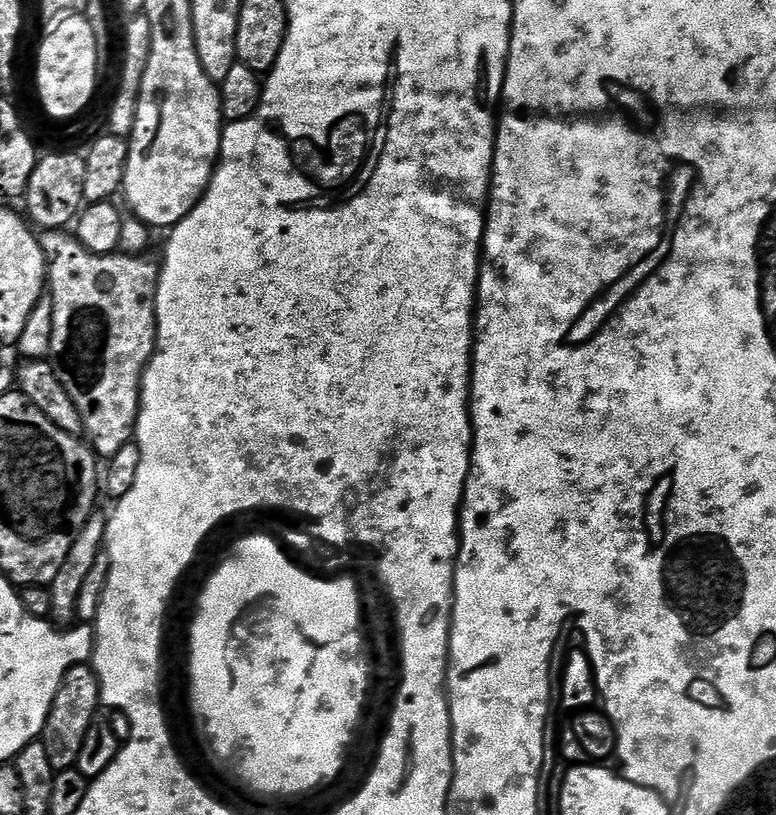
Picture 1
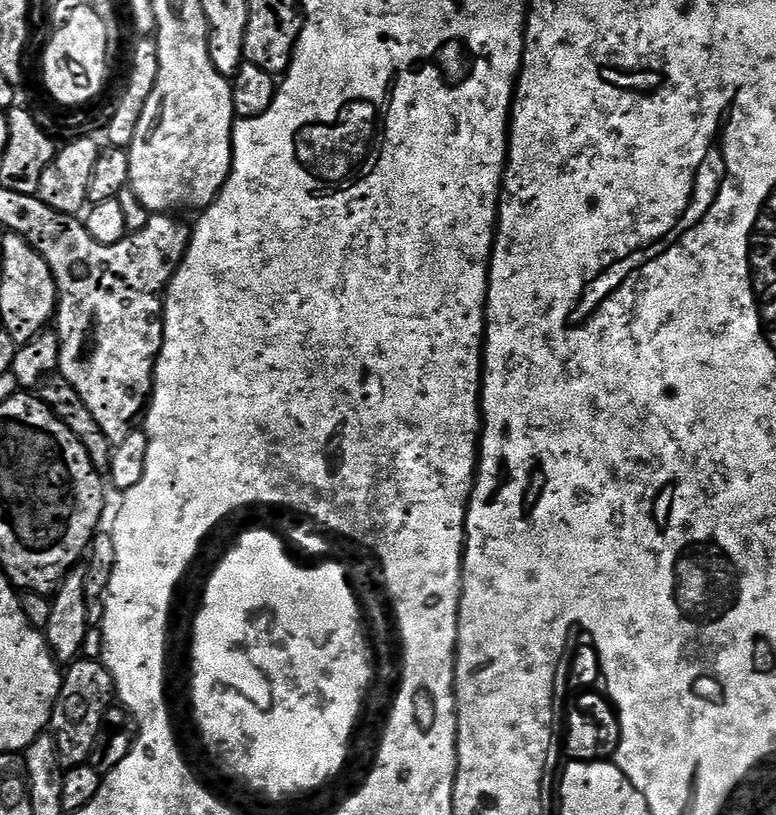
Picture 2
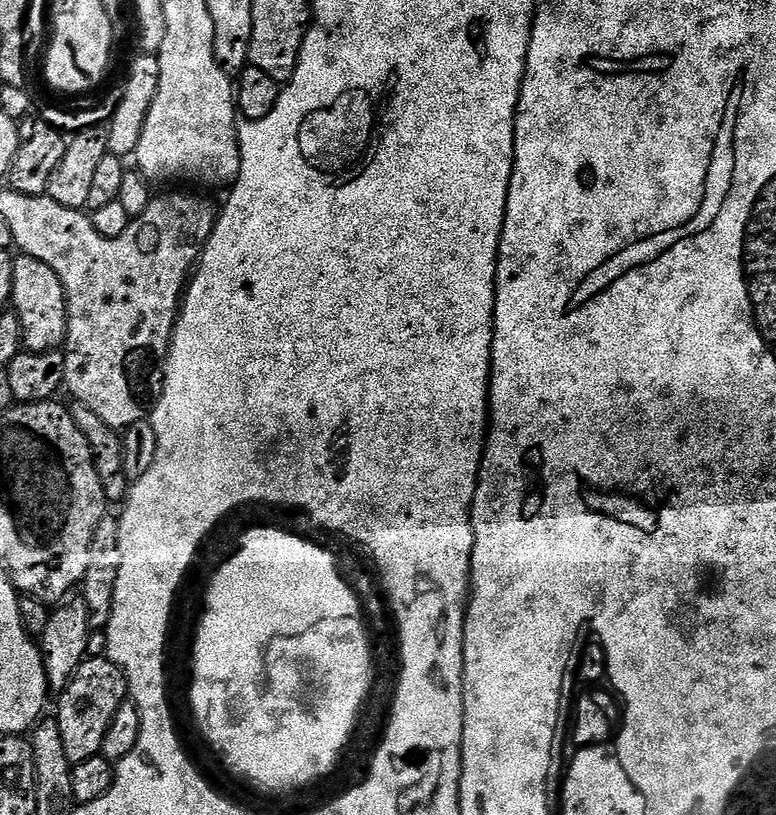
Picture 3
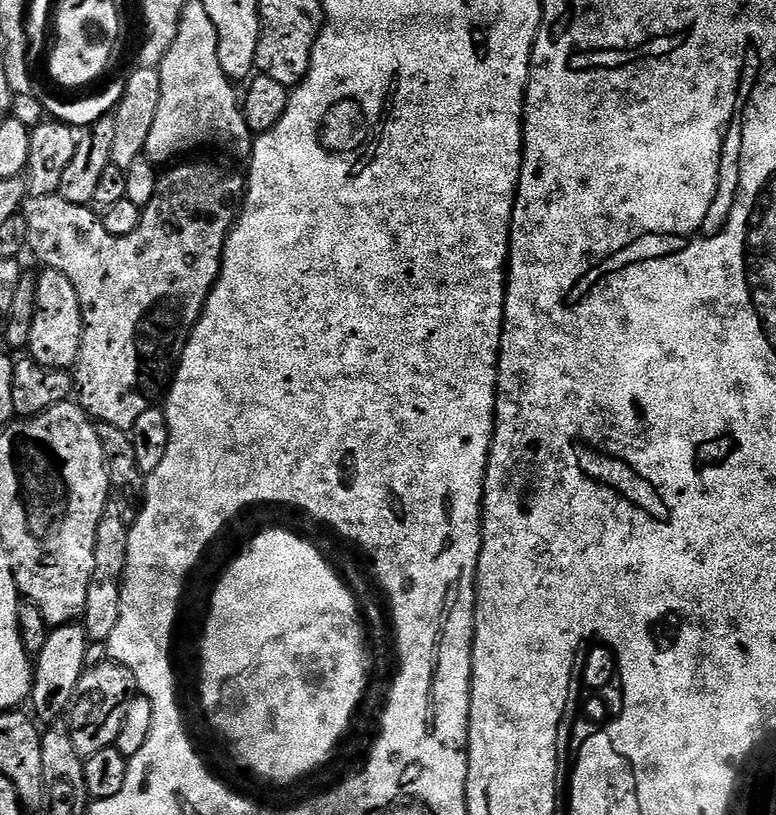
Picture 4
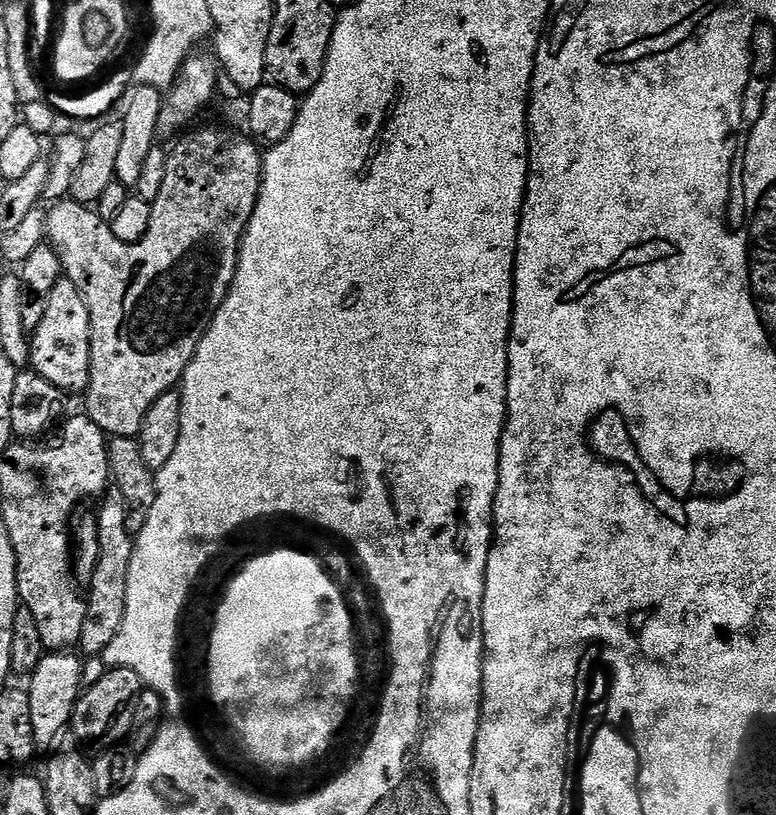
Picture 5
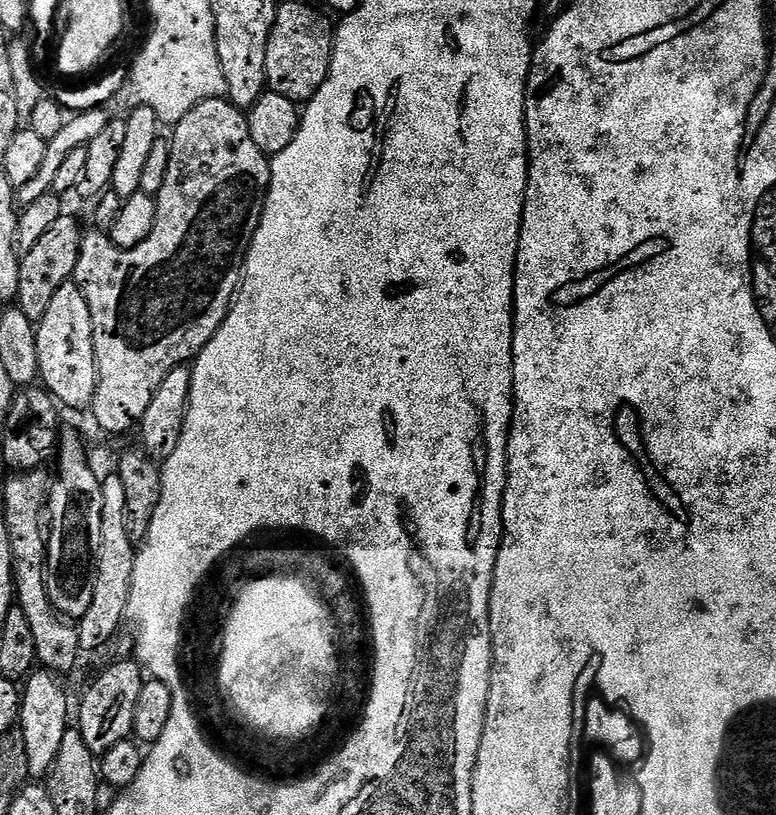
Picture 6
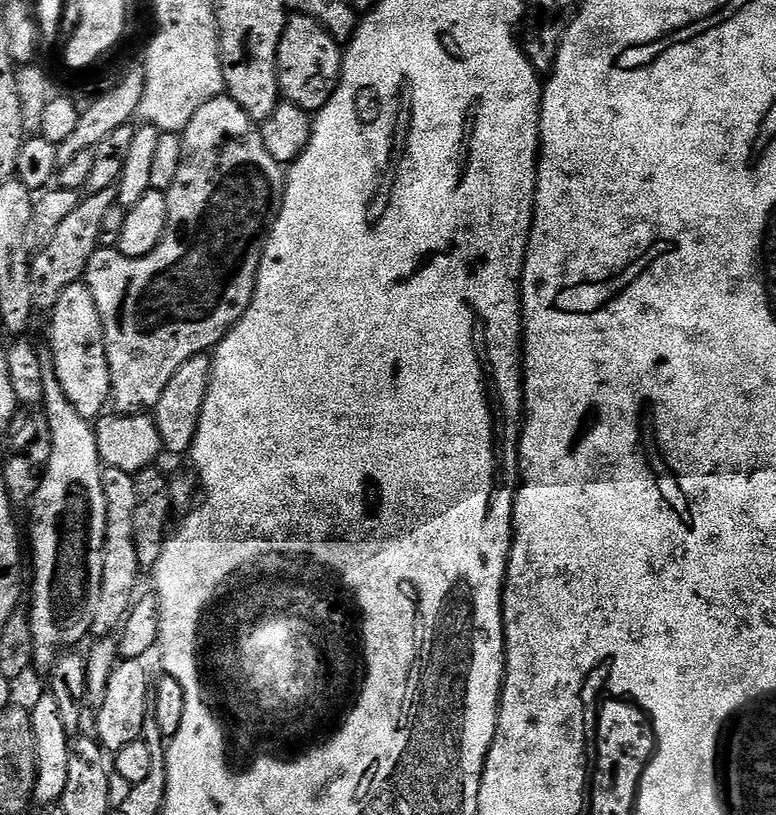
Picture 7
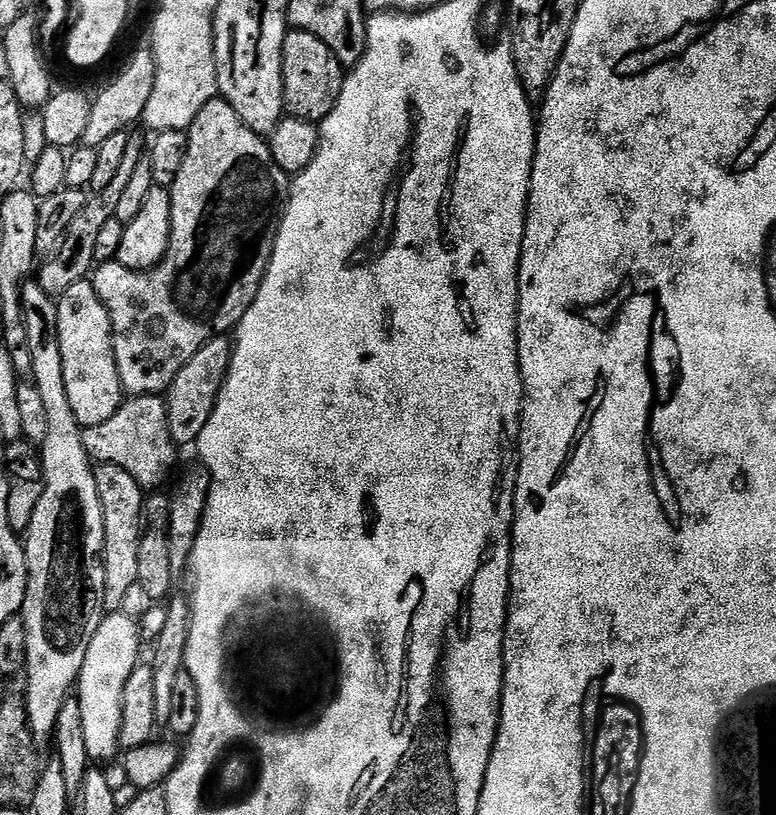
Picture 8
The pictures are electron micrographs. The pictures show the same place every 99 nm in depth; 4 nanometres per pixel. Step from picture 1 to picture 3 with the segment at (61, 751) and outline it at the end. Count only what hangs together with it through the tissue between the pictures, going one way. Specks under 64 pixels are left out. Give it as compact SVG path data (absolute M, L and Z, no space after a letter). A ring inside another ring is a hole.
M103 655L94 656L81 662L72 681L59 693L60 705L54 713L55 722L62 734L62 742L66 746L66 758L73 765L80 764L91 756L101 755L104 739L108 736L109 729L117 723L116 715L119 714L124 700L126 704L130 696L128 679L123 670Z

